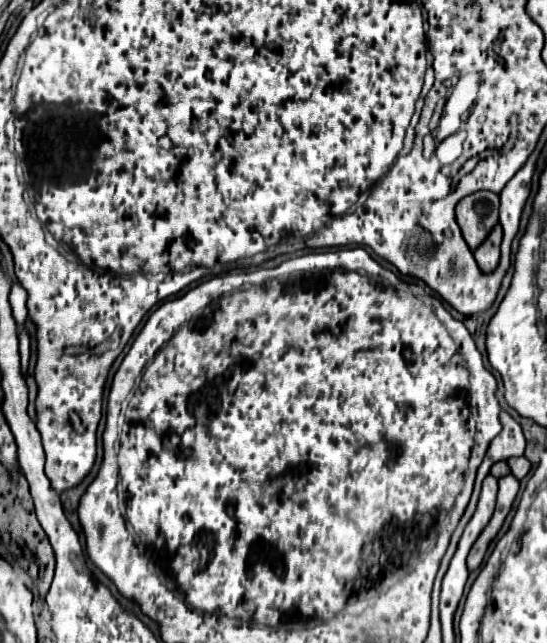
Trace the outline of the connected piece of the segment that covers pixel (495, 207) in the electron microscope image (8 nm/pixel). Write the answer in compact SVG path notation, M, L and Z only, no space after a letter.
M477 191L467 195L457 207L457 223L469 249L475 251L499 223L499 195L491 191Z

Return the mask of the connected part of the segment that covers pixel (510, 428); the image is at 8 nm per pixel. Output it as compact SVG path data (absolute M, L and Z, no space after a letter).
M501 411L503 431L491 441L487 453L509 453L509 457L519 457L525 451L525 437L521 425L505 411Z

